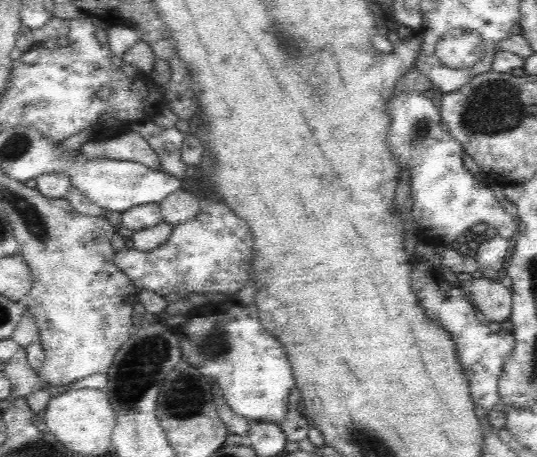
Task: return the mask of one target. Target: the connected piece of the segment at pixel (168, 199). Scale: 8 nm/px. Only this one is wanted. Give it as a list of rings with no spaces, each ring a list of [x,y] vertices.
[[[178,189],[166,196],[159,206],[162,214],[161,219],[173,226],[192,219],[200,211],[198,197],[184,189]]]

